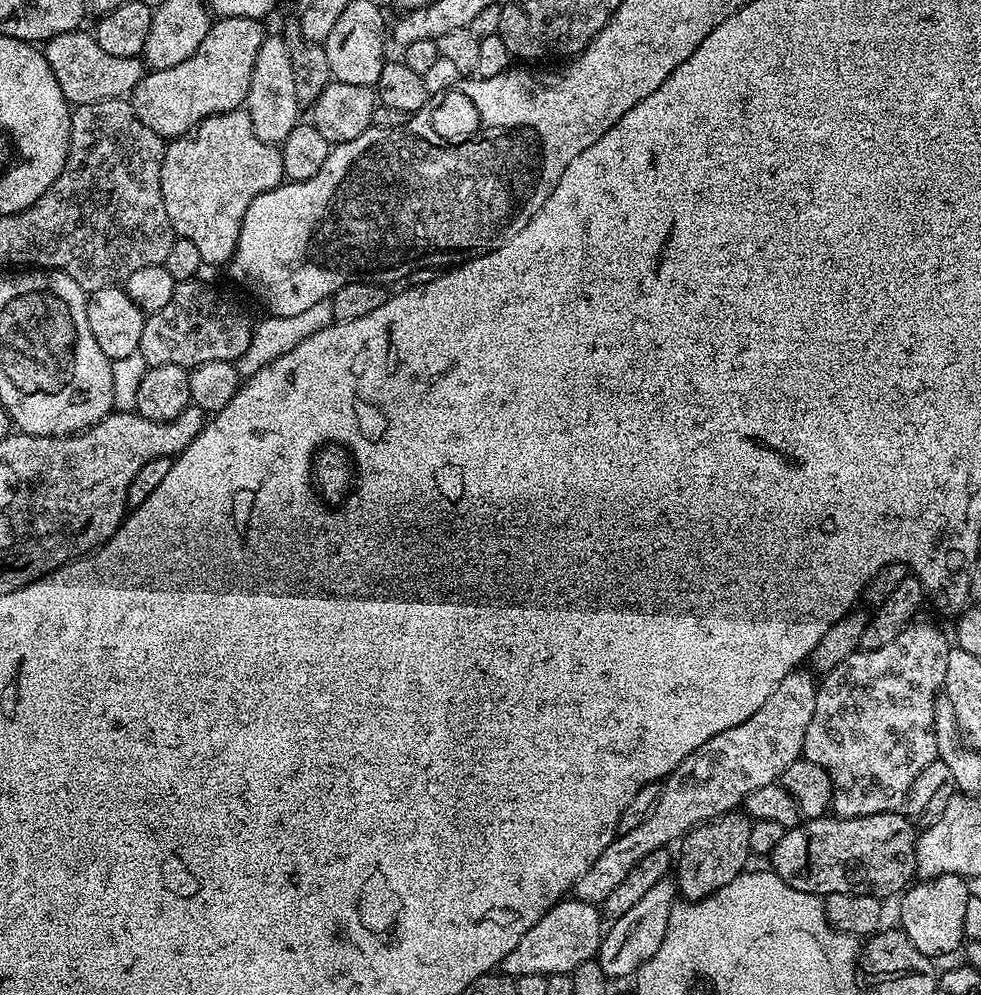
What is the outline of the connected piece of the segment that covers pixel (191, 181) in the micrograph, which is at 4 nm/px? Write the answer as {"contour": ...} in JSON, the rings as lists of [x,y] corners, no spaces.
{"contour":[[[243,107],[224,112],[221,116],[206,118],[189,135],[175,137],[165,147],[162,158],[162,202],[166,202],[166,214],[170,214],[170,222],[177,237],[194,242],[198,254],[202,254],[208,266],[227,265],[236,252],[250,202],[254,202],[258,194],[274,190],[285,180],[279,147],[258,138],[254,132],[254,122],[250,122],[250,114]]]}

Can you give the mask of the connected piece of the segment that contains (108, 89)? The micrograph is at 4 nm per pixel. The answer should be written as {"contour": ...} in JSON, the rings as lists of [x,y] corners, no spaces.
{"contour":[[[84,31],[55,36],[42,48],[46,62],[50,70],[54,70],[54,78],[58,78],[58,86],[62,86],[62,94],[68,99],[69,105],[127,97],[136,89],[136,83],[146,75],[143,59],[140,56],[118,58],[114,54],[106,54],[106,50],[98,46],[95,35],[91,31]]]}

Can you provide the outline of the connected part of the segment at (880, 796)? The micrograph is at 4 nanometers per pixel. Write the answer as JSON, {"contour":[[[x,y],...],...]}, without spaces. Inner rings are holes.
{"contour":[[[913,622],[889,642],[887,646],[878,646],[878,650],[858,650],[846,658],[835,670],[827,673],[819,681],[816,689],[816,701],[814,702],[814,718],[810,718],[810,726],[806,726],[806,738],[804,739],[803,759],[814,762],[814,766],[822,766],[828,771],[828,777],[832,783],[832,807],[831,811],[839,818],[858,818],[870,814],[882,814],[903,809],[904,800],[908,797],[910,786],[914,786],[914,778],[930,766],[930,762],[937,760],[934,734],[934,706],[938,693],[943,689],[946,678],[946,658],[950,640],[944,637],[944,632],[936,624],[920,624]]]}

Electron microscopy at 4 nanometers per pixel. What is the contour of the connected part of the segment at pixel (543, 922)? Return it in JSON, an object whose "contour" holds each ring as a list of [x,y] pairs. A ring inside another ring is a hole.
{"contour":[[[575,898],[561,900],[545,916],[538,918],[538,922],[534,926],[530,926],[530,930],[526,930],[526,934],[522,934],[518,946],[514,946],[514,950],[510,950],[510,954],[506,954],[502,965],[503,975],[515,978],[526,974],[550,977],[552,975],[573,973],[576,968],[582,966],[587,960],[593,959],[599,953],[602,939],[600,920],[602,921],[602,912],[597,905],[587,904],[584,900]]]}

